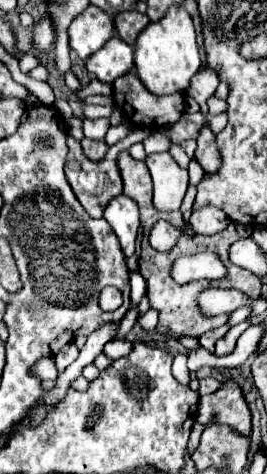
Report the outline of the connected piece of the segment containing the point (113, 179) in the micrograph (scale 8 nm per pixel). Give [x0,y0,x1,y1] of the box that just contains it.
[65,127,151,219]

